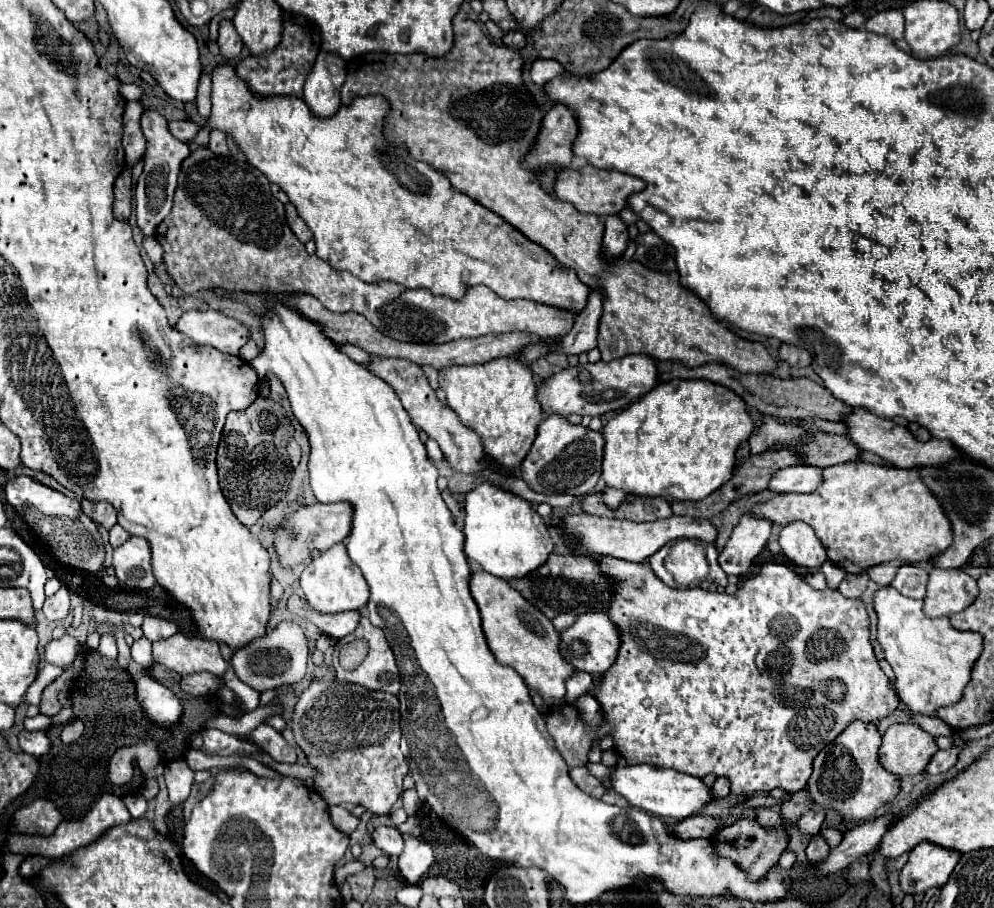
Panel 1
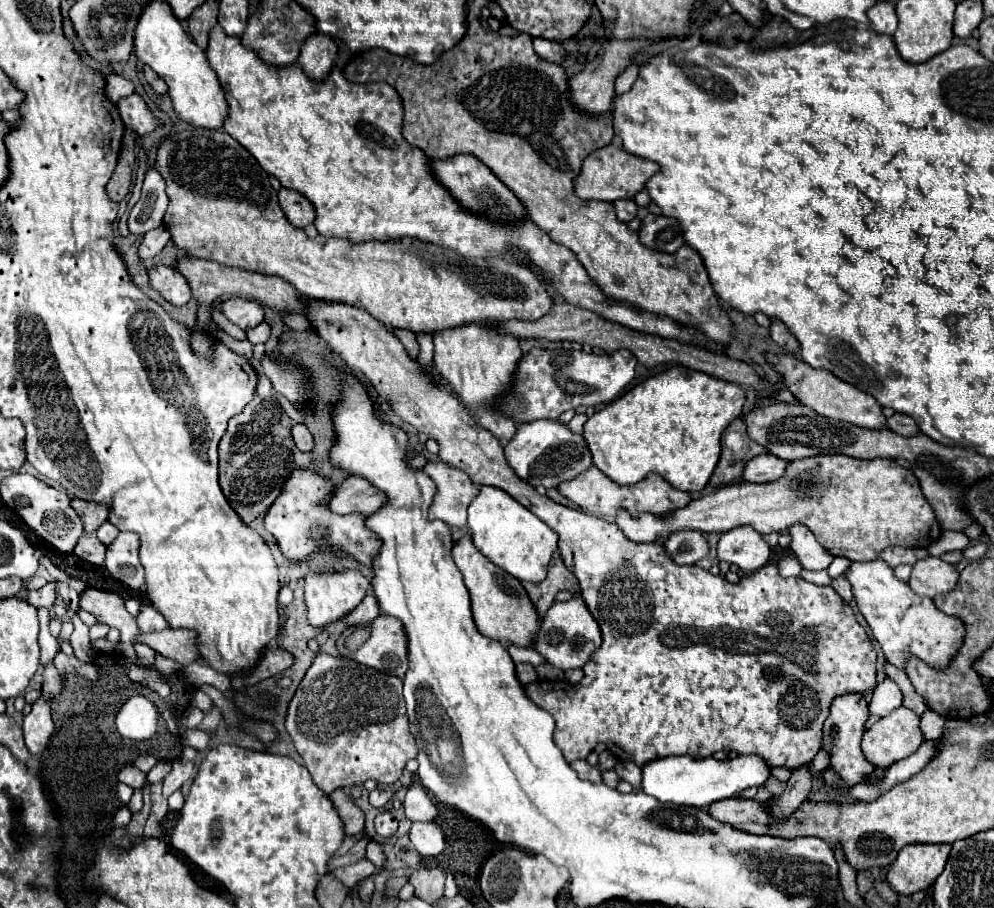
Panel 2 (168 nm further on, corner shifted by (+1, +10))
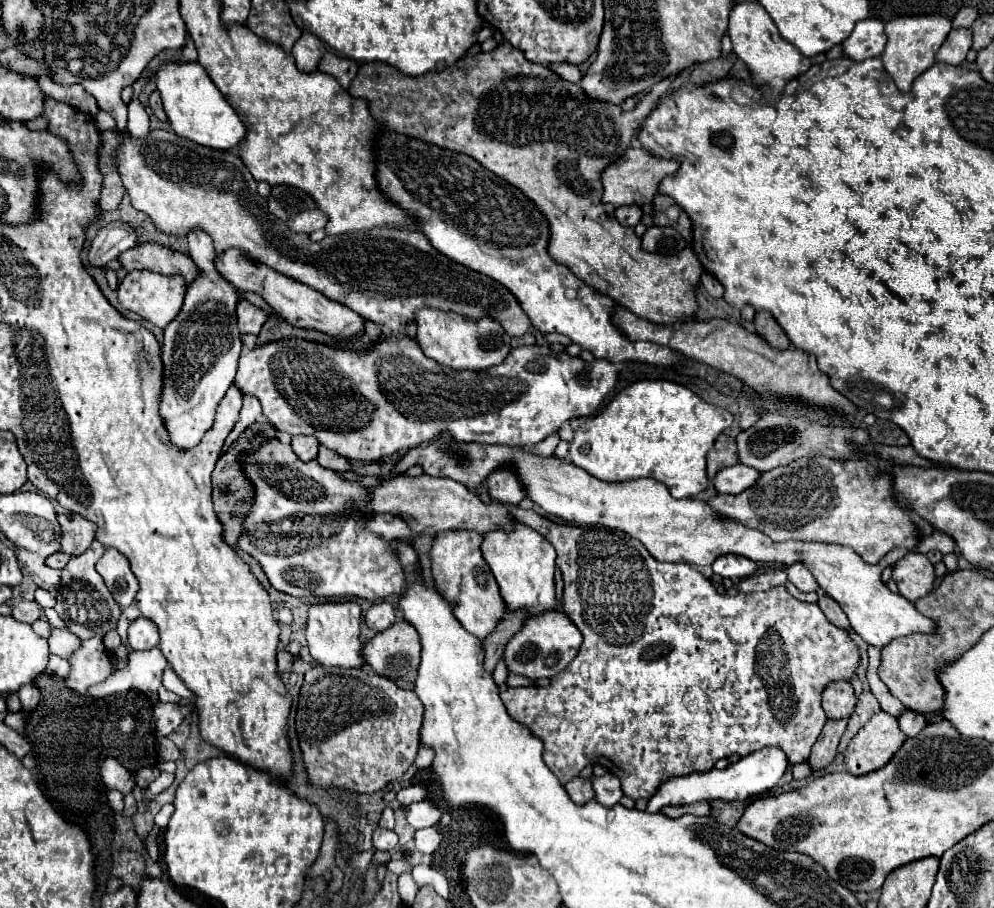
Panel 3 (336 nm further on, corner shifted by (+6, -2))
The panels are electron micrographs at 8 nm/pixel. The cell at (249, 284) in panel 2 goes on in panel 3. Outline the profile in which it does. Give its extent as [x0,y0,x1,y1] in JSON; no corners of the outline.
[118,245,200,287]

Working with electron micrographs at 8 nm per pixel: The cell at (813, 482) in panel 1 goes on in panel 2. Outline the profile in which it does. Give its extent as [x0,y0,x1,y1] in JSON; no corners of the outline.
[743,453,787,483]

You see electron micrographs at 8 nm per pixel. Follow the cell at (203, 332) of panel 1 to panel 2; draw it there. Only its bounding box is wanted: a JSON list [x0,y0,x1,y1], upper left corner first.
[223,299,265,331]

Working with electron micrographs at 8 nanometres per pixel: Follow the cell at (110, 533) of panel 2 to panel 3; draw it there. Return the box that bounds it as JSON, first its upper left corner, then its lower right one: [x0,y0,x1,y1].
[54,541,120,639]

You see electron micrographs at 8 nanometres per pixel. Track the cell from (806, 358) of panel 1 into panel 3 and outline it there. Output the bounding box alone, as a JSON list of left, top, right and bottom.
[754,311,790,349]

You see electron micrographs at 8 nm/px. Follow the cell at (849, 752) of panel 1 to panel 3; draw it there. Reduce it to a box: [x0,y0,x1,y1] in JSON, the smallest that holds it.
[822,681,856,721]

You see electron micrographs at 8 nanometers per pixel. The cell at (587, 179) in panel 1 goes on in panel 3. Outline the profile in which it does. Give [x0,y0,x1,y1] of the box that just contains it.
[602,147,680,207]

